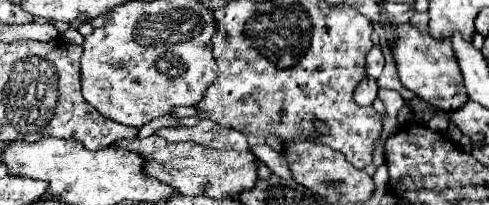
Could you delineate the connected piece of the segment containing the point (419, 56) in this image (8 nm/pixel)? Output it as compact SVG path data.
M411 22L395 24L393 32L397 36L393 42L393 56L395 56L401 84L405 88L409 88L411 92L415 92L427 104L439 106L447 112L461 108L469 98L467 98L467 92L463 86L463 76L461 76L459 64L455 60L453 48L451 48L451 40L431 38L431 34L427 30L421 30L419 26L415 26Z

